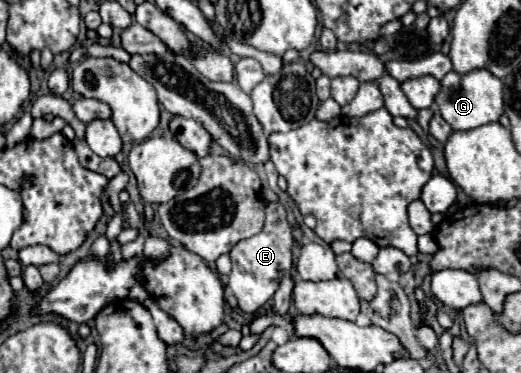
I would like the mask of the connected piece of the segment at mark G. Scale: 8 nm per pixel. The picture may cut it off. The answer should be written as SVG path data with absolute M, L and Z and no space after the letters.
M486 68L472 70L468 74L450 72L440 80L442 88L436 94L436 108L440 110L442 118L452 126L452 130L474 130L490 122L498 122L504 114L504 98L502 98L502 82Z

